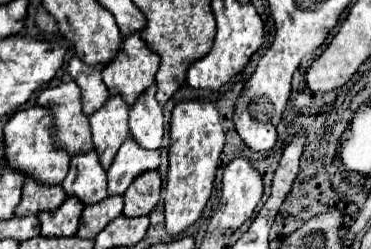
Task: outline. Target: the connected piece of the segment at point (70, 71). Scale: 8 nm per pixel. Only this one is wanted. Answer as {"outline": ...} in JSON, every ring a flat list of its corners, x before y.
{"outline":[[74,57,66,67,66,75,74,79,82,91,82,109,88,117,98,111,110,95,102,81,102,69,102,65,86,65,78,57]]}

